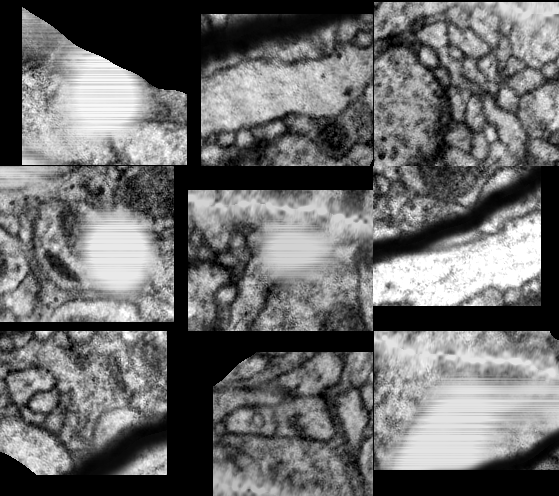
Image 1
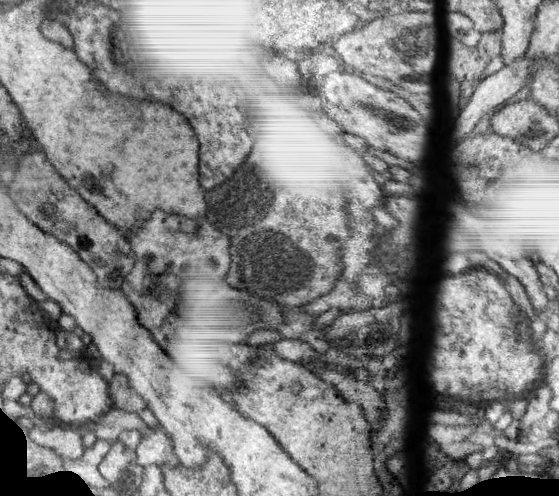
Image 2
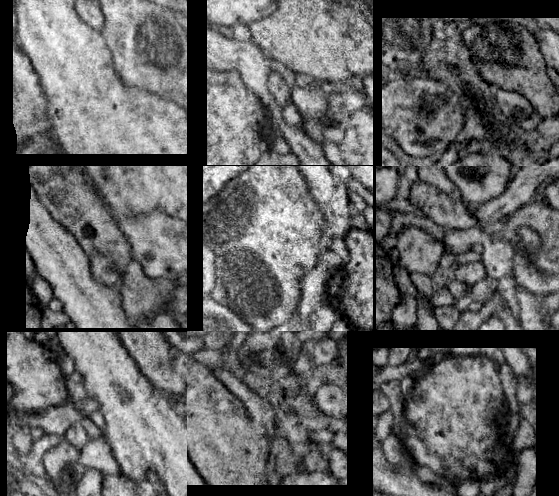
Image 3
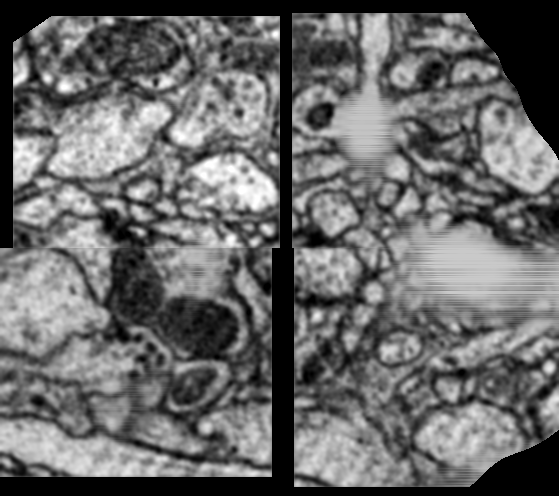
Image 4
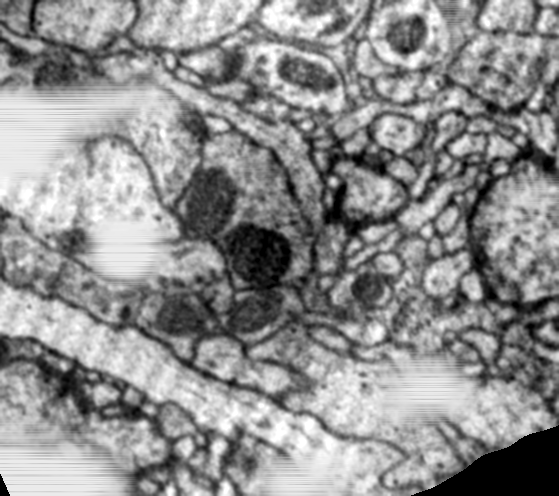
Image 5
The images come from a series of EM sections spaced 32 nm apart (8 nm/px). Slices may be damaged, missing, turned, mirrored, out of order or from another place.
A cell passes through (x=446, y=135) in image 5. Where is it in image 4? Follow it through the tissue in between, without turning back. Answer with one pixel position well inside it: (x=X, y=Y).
(x=390, y=192)

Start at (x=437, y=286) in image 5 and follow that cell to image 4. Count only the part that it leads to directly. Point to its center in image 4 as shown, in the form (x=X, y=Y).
(x=414, y=301)

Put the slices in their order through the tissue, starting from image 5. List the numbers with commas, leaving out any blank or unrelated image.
5, 1, 2, 3, 4

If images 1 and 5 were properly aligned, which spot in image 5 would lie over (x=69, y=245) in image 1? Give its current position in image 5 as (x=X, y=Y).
(x=330, y=4)

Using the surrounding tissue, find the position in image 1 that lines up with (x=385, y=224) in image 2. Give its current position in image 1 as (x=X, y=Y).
(x=227, y=302)

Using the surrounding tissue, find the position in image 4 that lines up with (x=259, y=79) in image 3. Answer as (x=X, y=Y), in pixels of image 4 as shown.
(x=88, y=203)

